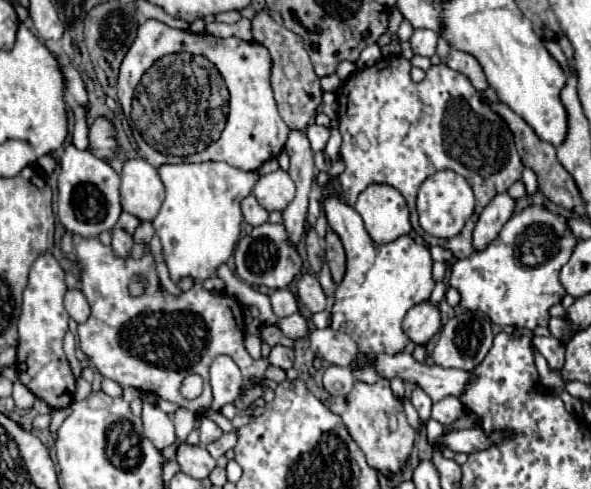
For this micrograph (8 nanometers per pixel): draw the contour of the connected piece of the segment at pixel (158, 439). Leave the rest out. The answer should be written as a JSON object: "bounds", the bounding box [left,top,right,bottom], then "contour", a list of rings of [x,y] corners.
{"bounds":[142,403,176,449],"contour":[[[142,403],[142,425],[144,435],[154,443],[156,449],[164,449],[176,443],[172,419],[154,403]]]}

